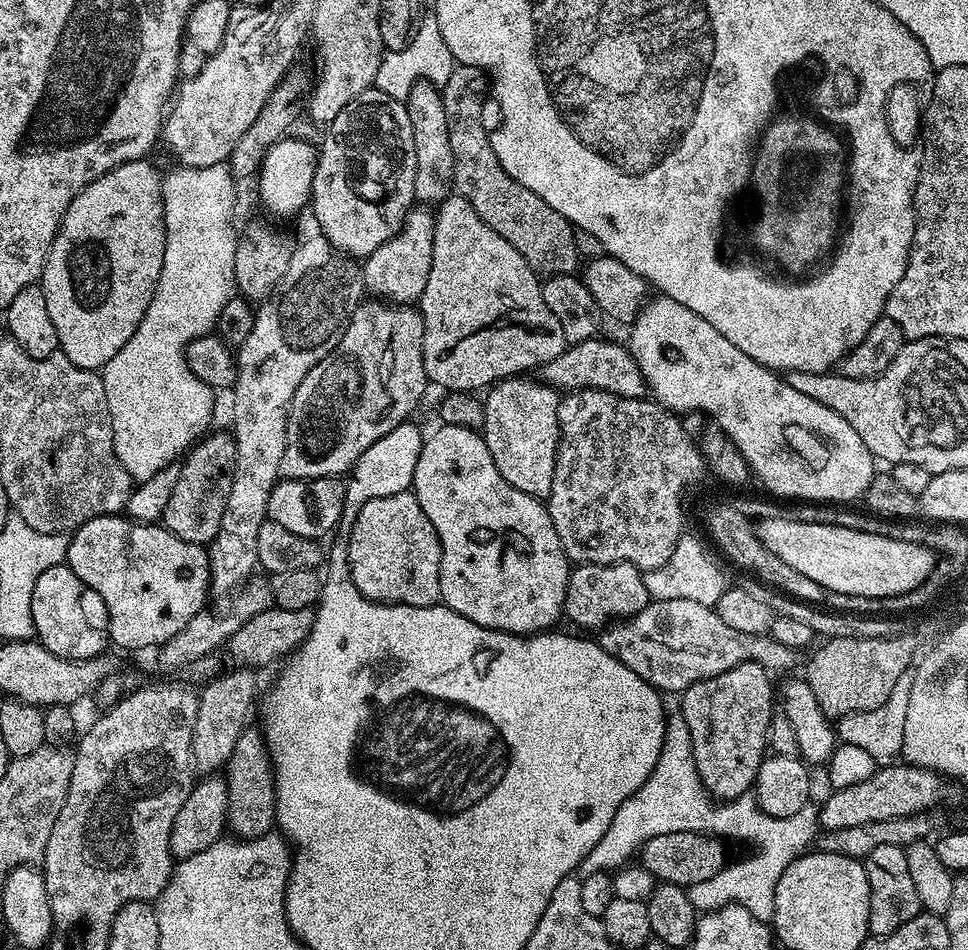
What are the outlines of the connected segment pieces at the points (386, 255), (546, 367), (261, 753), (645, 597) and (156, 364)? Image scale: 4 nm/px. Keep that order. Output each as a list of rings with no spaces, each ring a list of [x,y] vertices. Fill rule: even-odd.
[[[413,207],[400,232],[367,256],[362,264],[364,287],[376,295],[373,297],[396,306],[412,306],[419,301],[422,290],[426,290],[426,278],[430,278],[430,262],[434,258],[433,223],[433,213],[427,207]]]
[[[593,338],[582,342],[581,344],[570,344],[565,347],[562,354],[558,354],[558,358],[554,358],[554,362],[544,364],[538,370],[538,376],[544,384],[550,388],[559,390],[561,393],[581,392],[589,388],[590,390],[602,390],[608,392],[612,396],[621,396],[622,398],[641,398],[645,395],[646,385],[642,374],[638,370],[638,366],[634,362],[632,353],[628,351],[623,343],[615,344],[612,340],[600,340],[601,338]]]
[[[249,726],[244,729],[243,734],[234,745],[234,754],[230,754],[226,765],[226,783],[228,787],[228,813],[227,827],[232,828],[231,835],[241,841],[257,840],[269,835],[273,831],[276,822],[276,782],[272,774],[272,764],[268,759],[268,751],[264,742],[261,729]]]
[[[576,564],[568,573],[563,615],[569,616],[580,628],[595,630],[624,621],[650,602],[644,575],[633,564]]]
[[[227,163],[202,166],[201,168],[176,166],[176,169],[169,176],[167,173],[162,180],[166,254],[162,262],[160,281],[154,290],[154,298],[150,302],[150,306],[146,306],[146,314],[142,314],[142,322],[138,322],[138,330],[134,330],[130,342],[126,342],[126,346],[122,346],[122,350],[118,350],[118,354],[114,354],[114,358],[110,358],[110,362],[106,362],[100,370],[103,378],[103,389],[106,392],[106,406],[110,410],[112,422],[112,446],[119,461],[122,462],[123,468],[131,474],[133,481],[137,483],[146,481],[148,478],[154,478],[154,474],[158,474],[158,470],[162,470],[167,464],[177,463],[191,449],[192,445],[197,443],[198,438],[203,437],[209,431],[208,423],[211,422],[212,411],[216,408],[216,400],[212,397],[215,396],[214,390],[210,386],[206,386],[206,382],[194,378],[194,374],[184,357],[184,351],[188,349],[190,342],[194,342],[194,338],[209,335],[215,329],[218,314],[222,314],[222,306],[226,306],[226,302],[234,294],[236,286],[234,250],[236,249],[236,237],[238,235],[238,228],[232,225],[232,215],[236,212],[235,183],[237,184],[237,181],[234,179],[232,169],[228,167]]]

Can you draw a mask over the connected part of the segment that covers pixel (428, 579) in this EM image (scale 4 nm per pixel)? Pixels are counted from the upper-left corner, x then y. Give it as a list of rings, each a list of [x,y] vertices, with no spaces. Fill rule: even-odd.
[[[407,490],[374,498],[359,510],[350,531],[346,571],[352,576],[352,587],[357,588],[361,596],[373,602],[423,608],[441,603],[440,539],[430,518],[422,514],[415,492]]]

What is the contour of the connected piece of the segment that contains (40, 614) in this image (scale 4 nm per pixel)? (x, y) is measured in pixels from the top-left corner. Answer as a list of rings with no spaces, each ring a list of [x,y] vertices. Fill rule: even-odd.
[[[67,563],[50,566],[50,570],[40,575],[38,582],[34,582],[32,613],[36,627],[35,639],[50,654],[58,658],[78,661],[89,660],[105,651],[105,629],[95,628],[92,625],[92,620],[84,609],[84,596],[86,597],[84,583]]]

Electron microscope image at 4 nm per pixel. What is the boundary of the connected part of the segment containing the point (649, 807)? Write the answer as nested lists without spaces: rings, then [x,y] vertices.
[[[679,714],[669,715],[664,726],[662,754],[658,754],[658,762],[650,778],[646,778],[640,789],[626,798],[622,806],[618,806],[618,814],[614,814],[614,822],[610,822],[606,834],[602,834],[598,846],[594,846],[594,850],[582,858],[579,875],[585,877],[599,872],[611,873],[625,867],[631,861],[628,859],[631,856],[633,859],[644,843],[650,838],[658,838],[658,834],[703,832],[729,841],[749,840],[756,844],[753,856],[737,864],[725,863],[724,869],[714,874],[714,878],[706,878],[706,882],[698,882],[693,888],[687,889],[688,897],[700,914],[725,908],[728,904],[737,904],[750,910],[754,918],[771,921],[776,880],[782,878],[786,866],[794,863],[797,856],[803,856],[809,851],[821,831],[819,807],[803,808],[798,810],[798,814],[790,814],[790,818],[774,818],[756,805],[756,797],[752,794],[713,805],[708,803],[712,802],[694,766],[686,718]]]

